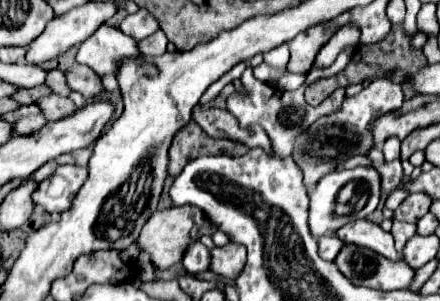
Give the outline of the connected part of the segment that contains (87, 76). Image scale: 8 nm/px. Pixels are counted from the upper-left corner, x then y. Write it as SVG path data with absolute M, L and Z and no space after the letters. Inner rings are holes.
M75 64L73 68L69 68L67 72L67 80L71 84L71 88L75 92L81 92L85 98L93 98L99 96L105 88L101 82L101 76L97 76L89 66L83 64Z

